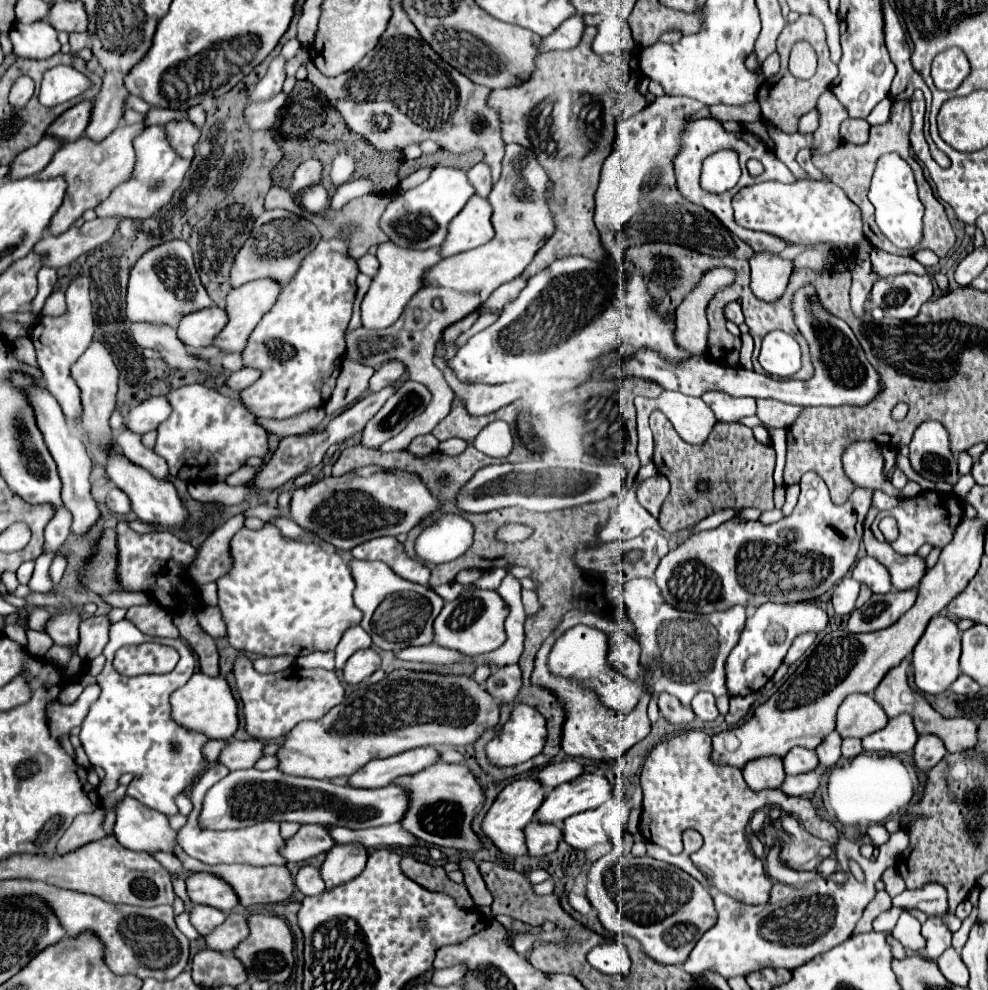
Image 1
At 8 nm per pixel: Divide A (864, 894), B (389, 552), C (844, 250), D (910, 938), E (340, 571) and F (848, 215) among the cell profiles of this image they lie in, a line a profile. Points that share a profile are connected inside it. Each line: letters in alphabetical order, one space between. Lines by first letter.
A
B
C F
D
E

